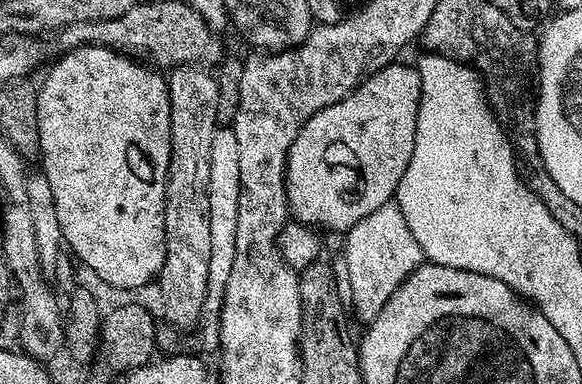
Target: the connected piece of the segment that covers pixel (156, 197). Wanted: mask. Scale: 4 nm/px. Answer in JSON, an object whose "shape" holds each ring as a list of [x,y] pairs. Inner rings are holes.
{"shape":[[[84,44],[80,48],[71,48],[61,53],[62,57],[49,65],[50,73],[40,80],[38,89],[38,152],[42,156],[42,172],[46,175],[46,184],[50,187],[50,196],[54,199],[53,223],[60,226],[62,238],[67,249],[74,251],[83,269],[92,271],[116,287],[142,286],[153,281],[164,266],[166,253],[166,179],[170,165],[170,99],[168,98],[167,77],[161,71],[139,62],[123,52],[114,52],[111,48]]]}

